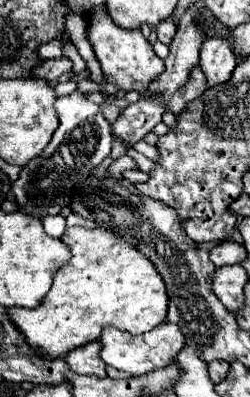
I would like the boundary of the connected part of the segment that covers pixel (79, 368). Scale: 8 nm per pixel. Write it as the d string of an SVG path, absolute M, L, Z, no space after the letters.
M93 341L87 343L83 347L77 347L73 351L67 353L65 361L69 363L69 367L79 373L79 375L95 375L95 377L105 377L105 363L99 357L101 351L101 343Z

